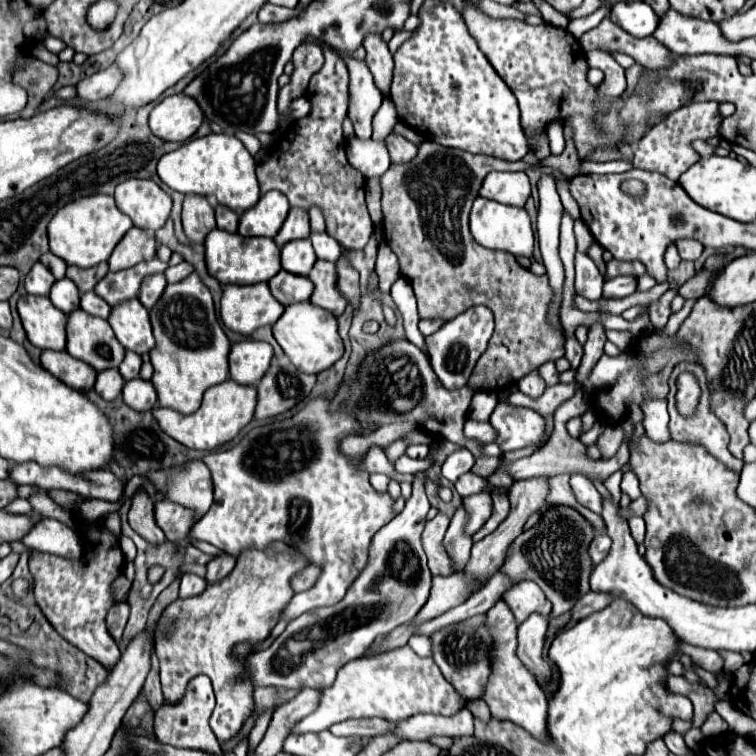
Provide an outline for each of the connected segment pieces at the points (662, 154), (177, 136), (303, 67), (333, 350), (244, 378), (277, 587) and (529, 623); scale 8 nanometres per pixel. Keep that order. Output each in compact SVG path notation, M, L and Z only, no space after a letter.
M701 102L701 104L687 104L673 114L669 114L663 124L657 124L637 142L637 150L633 152L633 166L661 172L671 180L677 180L691 164L699 160L699 154L691 148L691 142L701 138L707 140L711 136L719 136L717 128L721 124L721 118L717 114L717 102Z
M183 92L165 98L157 104L149 116L149 126L155 136L171 142L183 142L191 138L199 126L203 124L205 116L201 106L191 96Z
M305 42L305 44L301 44L301 46L293 52L291 62L293 62L295 70L293 70L293 74L291 74L289 84L279 90L279 102L277 102L279 114L287 110L287 106L289 106L291 100L295 100L295 98L299 98L299 96L305 94L311 76L321 70L323 50L319 48L319 44Z
M311 302L287 306L281 318L273 324L273 336L291 364L305 374L319 374L331 368L343 356L343 342L337 332L337 318L327 310L313 306Z
M243 340L231 346L229 374L237 384L251 386L269 370L273 348L267 342Z
M273 544L265 552L245 550L237 558L235 570L225 580L209 584L199 596L175 600L165 608L159 620L159 628L155 632L155 652L161 662L163 696L169 704L173 704L183 696L191 678L207 674L217 698L217 706L211 716L211 730L219 742L229 740L253 708L253 686L247 678L243 678L247 658L235 660L231 650L239 642L257 644L269 636L271 628L277 624L277 614L295 594L289 580L305 566L305 556L285 544Z
M533 612L523 624L519 624L519 634L517 634L517 638L519 638L517 656L535 674L537 682L547 682L551 678L551 668L541 658L547 626L549 626L549 620L545 620L545 616Z

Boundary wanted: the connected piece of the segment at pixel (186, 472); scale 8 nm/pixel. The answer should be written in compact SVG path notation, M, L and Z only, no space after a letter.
M193 460L187 466L171 466L145 474L155 482L157 490L165 490L165 498L193 508L197 516L203 516L213 502L213 482L205 462Z

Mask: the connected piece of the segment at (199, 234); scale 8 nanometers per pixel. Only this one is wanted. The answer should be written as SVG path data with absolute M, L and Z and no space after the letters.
M187 196L185 202L183 202L183 230L189 238L189 242L193 244L203 244L205 242L205 236L215 228L215 212L213 212L213 206L209 204L209 200L205 196Z

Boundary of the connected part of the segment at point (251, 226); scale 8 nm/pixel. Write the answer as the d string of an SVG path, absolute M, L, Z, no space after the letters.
M267 192L259 198L259 202L245 210L239 218L239 234L241 236L267 236L273 238L283 226L289 212L289 202L281 192Z

